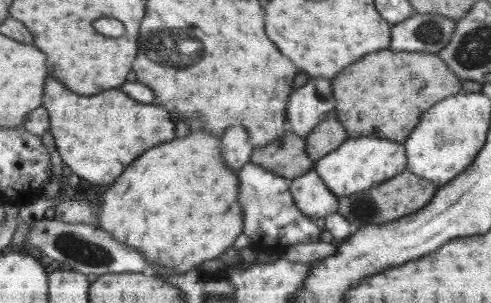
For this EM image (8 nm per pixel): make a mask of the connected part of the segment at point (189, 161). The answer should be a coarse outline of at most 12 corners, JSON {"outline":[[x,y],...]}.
{"outline":[[204,131],[140,155],[95,227],[183,274],[242,235]]}

